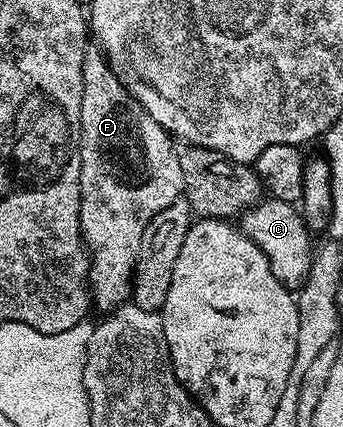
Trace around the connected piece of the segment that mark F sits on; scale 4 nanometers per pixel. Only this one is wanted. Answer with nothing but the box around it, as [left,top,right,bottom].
[80,47,184,314]

